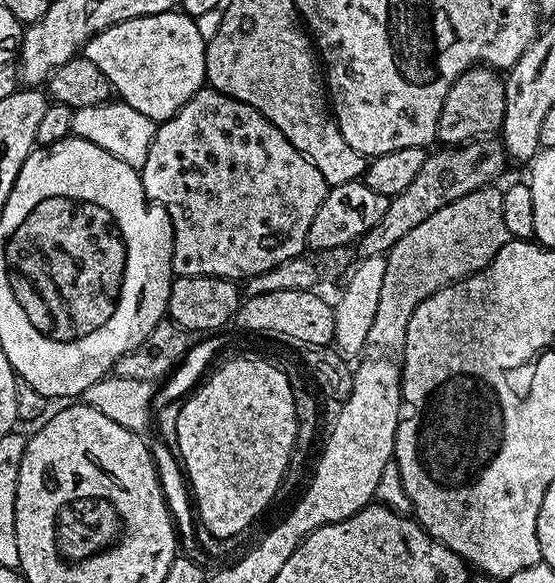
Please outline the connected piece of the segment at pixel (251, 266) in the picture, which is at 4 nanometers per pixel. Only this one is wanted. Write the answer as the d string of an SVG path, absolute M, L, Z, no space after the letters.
M204 89L196 93L182 109L173 117L155 128L155 136L149 145L149 157L145 157L145 165L141 169L141 182L148 199L165 209L171 219L171 269L176 276L181 275L212 275L232 281L246 281L254 275L265 273L281 261L298 259L307 247L309 225L313 225L313 217L317 217L317 209L321 209L321 201L328 193L325 177L303 156L281 132L270 123L257 109L237 101L220 91Z

